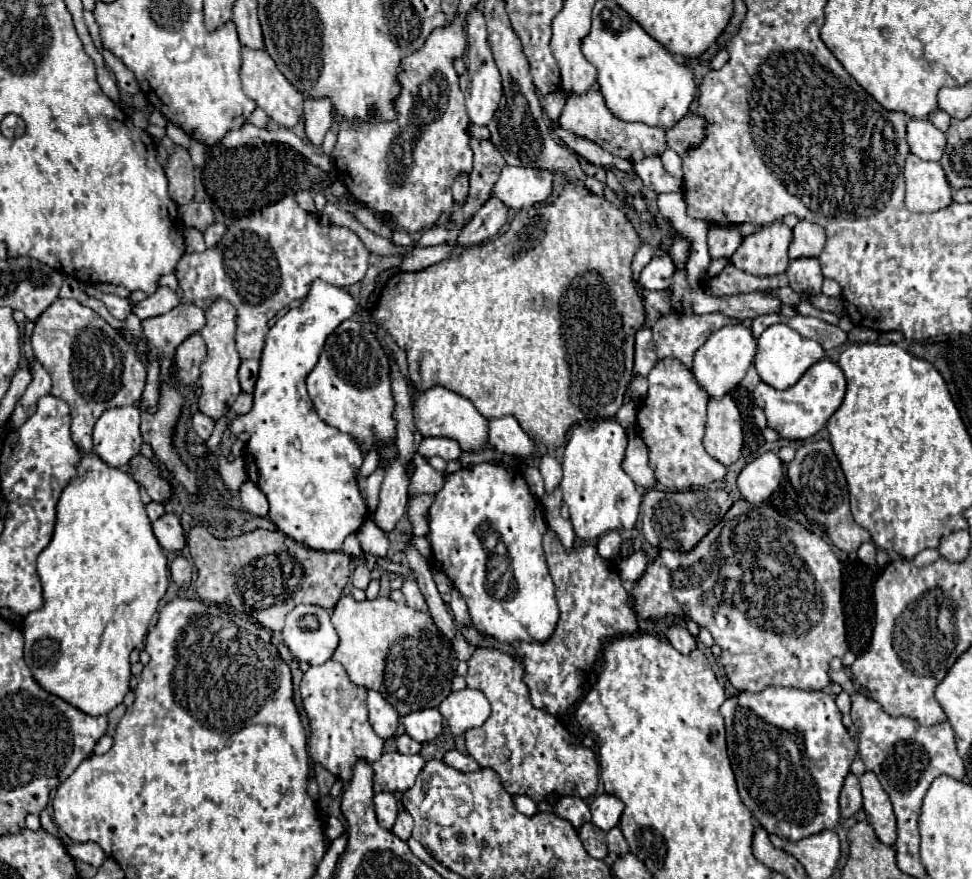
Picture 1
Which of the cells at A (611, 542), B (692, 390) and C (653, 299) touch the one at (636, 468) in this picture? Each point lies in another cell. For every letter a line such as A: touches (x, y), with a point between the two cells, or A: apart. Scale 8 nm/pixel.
A: apart
B: touches (648, 454)
C: apart

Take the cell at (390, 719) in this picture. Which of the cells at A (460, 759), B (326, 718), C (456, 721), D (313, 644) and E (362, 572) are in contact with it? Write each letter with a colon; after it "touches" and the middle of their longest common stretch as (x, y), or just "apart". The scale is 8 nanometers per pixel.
A: apart
B: touches (368, 719)
C: apart
D: apart
E: apart

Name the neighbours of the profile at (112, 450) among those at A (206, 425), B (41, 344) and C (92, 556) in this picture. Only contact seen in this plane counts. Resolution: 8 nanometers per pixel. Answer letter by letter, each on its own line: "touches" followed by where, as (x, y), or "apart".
A: apart
B: touches (104, 412)
C: touches (107, 462)

